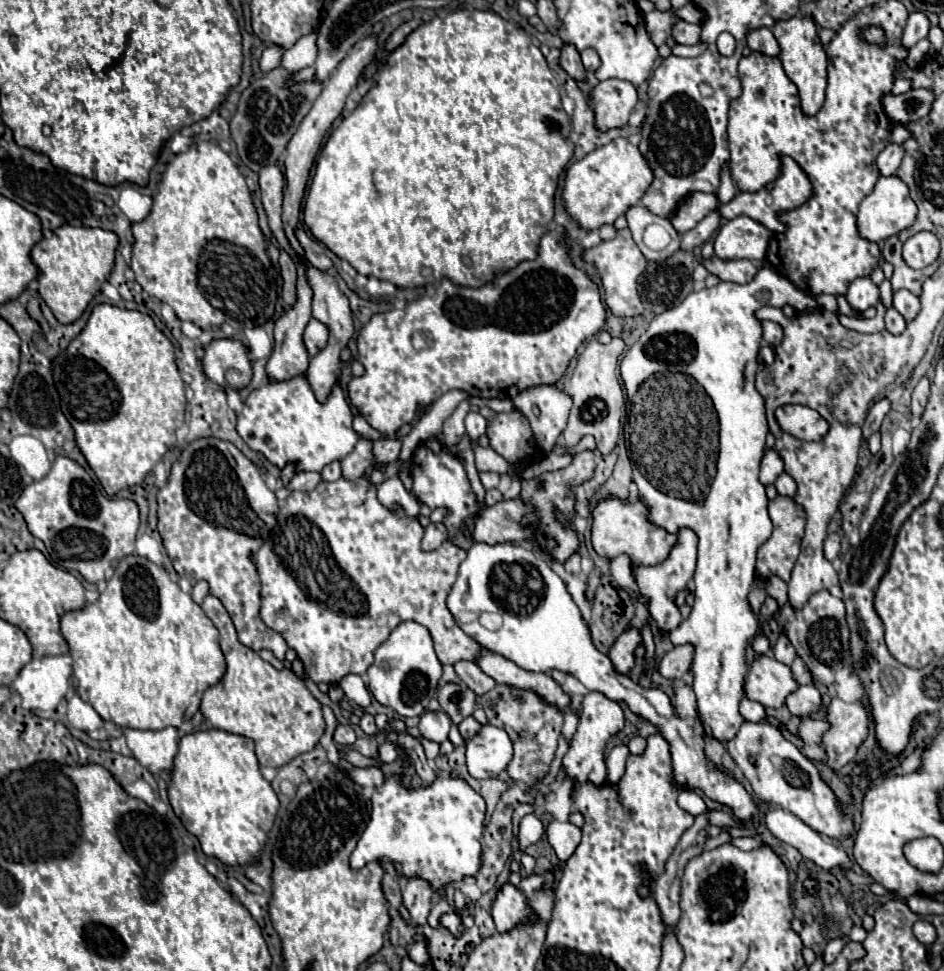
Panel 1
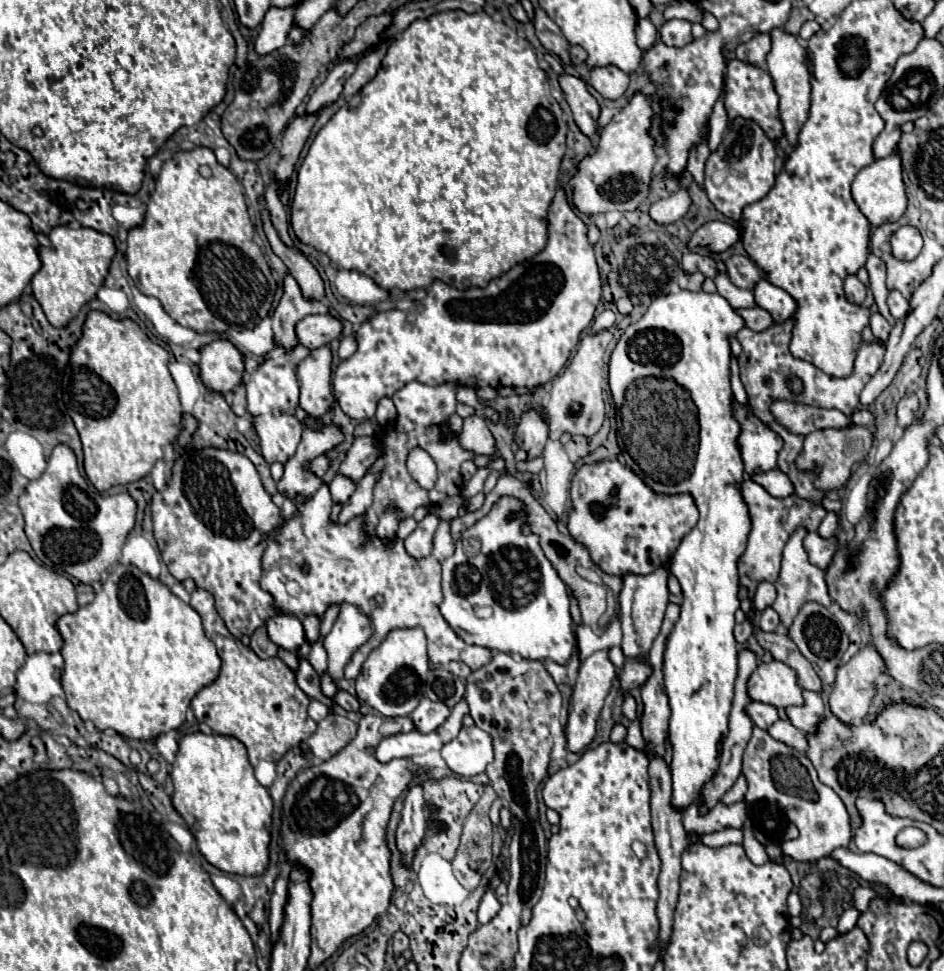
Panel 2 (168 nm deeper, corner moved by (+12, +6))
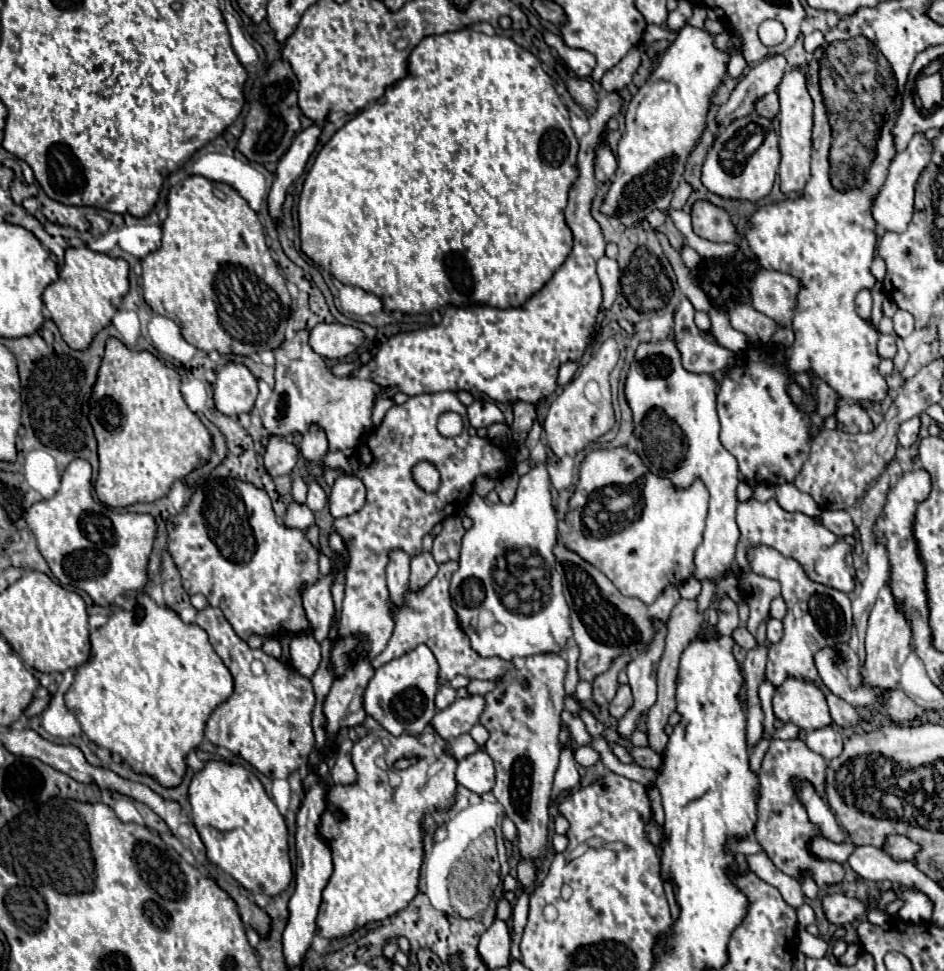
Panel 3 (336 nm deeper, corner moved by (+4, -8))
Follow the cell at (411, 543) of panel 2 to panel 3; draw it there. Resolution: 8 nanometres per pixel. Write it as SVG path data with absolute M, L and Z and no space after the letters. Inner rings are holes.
M421 552L417 558L411 560L411 580L409 580L411 590L413 592L423 590L435 574L437 574L437 562L429 552Z

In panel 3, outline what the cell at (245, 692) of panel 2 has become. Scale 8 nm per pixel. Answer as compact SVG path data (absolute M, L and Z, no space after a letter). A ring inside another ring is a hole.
M207 606L197 614L197 624L209 634L209 642L221 656L223 664L229 668L235 680L233 696L217 706L207 720L205 738L231 750L233 754L247 760L267 778L287 778L291 772L307 766L309 754L315 748L315 734L311 726L311 714L315 706L315 692L309 678L287 668L281 660L265 654L263 650L253 650L241 640L219 608ZM259 658L265 666L261 676L251 672L251 662Z

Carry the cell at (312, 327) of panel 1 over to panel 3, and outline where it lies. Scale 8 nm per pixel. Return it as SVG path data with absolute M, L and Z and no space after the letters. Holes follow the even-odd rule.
M317 324L309 334L309 346L323 358L339 360L353 354L363 344L363 332L345 324Z

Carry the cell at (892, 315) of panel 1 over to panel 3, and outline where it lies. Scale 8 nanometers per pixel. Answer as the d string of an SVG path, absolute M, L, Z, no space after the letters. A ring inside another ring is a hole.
M879 334L879 356L881 356L881 358L893 358L895 354L897 354L895 336Z

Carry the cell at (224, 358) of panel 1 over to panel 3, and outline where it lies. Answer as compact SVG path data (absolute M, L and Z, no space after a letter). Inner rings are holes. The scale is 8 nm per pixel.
M227 364L217 372L215 406L225 416L251 412L257 400L257 378L243 364Z

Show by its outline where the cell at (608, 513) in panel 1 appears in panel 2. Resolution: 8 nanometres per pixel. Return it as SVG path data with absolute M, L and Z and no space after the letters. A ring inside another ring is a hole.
M619 460L583 466L571 484L571 536L589 550L591 560L607 574L649 574L669 562L683 536L697 524L697 508L689 496L657 496Z

